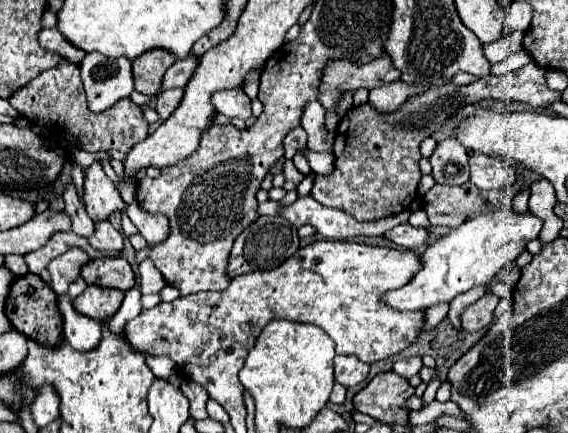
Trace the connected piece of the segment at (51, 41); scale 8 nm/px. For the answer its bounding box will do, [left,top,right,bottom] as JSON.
[37,29,85,63]

